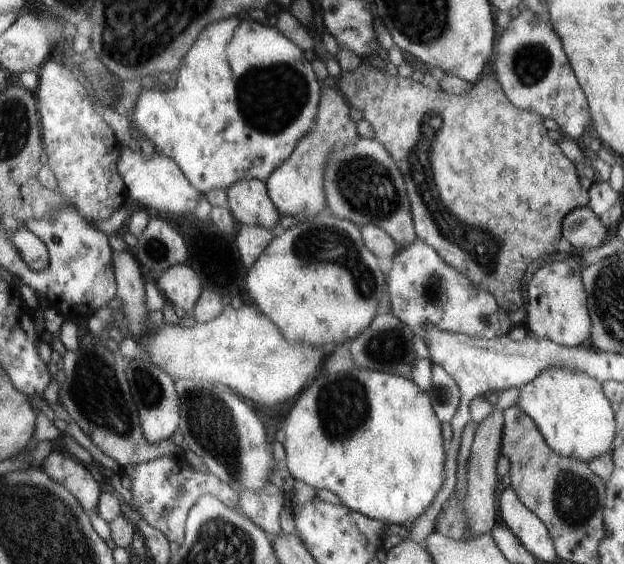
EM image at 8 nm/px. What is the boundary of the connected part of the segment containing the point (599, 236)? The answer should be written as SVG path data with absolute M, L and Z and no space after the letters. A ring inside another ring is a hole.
M585 203L580 208L573 209L568 215L564 216L561 225L561 235L566 237L566 241L574 249L592 249L600 247L606 239L606 230L608 226L600 222L600 218Z

